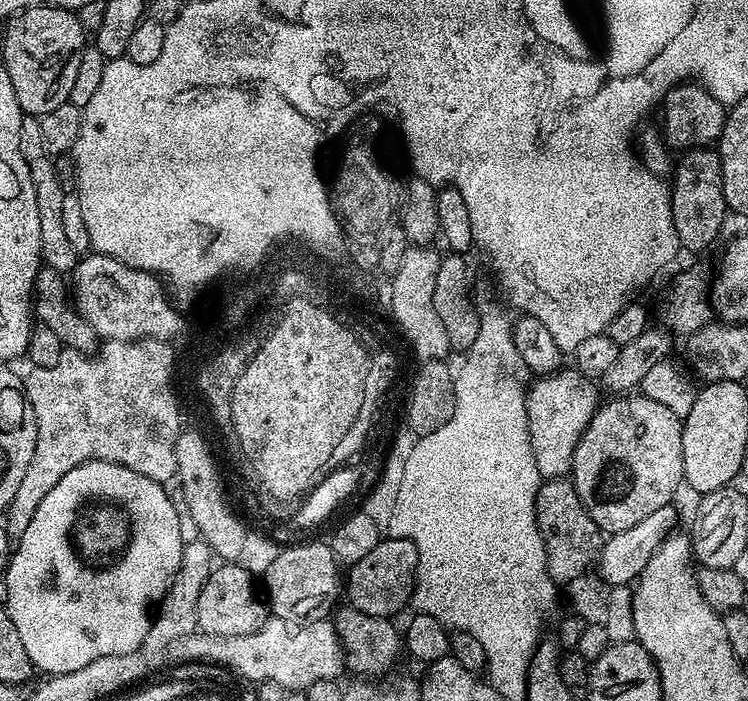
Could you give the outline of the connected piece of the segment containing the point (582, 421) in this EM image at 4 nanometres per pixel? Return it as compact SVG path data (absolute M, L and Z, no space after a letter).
M572 366L561 367L557 372L532 381L532 389L529 387L526 392L532 453L541 477L544 480L558 480L571 473L572 455L601 403L602 392L593 381Z

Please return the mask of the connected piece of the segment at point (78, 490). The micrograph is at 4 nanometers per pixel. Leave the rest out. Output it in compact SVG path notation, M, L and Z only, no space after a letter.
M91 460L66 474L46 498L34 510L34 518L30 518L30 526L15 541L14 551L8 562L8 571L3 573L4 588L8 591L6 607L14 626L18 630L18 638L22 638L22 646L26 646L26 654L30 654L33 669L44 671L48 676L70 674L70 670L82 670L82 666L90 666L97 658L106 658L114 654L135 652L148 639L150 613L154 605L163 598L169 584L176 576L178 566L182 562L182 550L186 543L186 535L180 529L178 504L168 497L167 487L154 482L150 478L142 478L142 474L134 474L134 470L126 470L126 466L111 464L105 460Z

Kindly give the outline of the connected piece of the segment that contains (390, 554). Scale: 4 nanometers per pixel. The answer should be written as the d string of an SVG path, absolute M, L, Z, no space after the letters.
M381 538L370 553L361 561L351 565L346 572L346 600L353 608L362 610L362 614L375 616L395 617L395 612L400 612L409 607L412 591L416 588L416 567L418 566L418 550L414 542L398 540L395 538Z

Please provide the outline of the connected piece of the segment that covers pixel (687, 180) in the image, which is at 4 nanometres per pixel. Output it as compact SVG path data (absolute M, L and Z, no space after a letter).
M711 147L687 149L681 156L672 175L671 212L681 247L698 252L717 238L729 211L722 186L721 158L719 151Z

